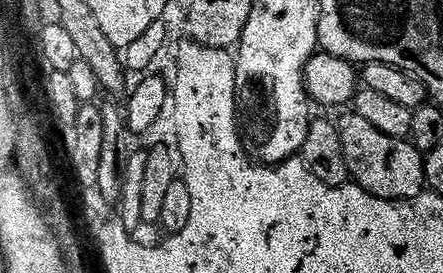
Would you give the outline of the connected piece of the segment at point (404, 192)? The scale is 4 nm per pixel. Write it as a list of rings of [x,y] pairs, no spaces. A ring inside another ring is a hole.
[[[356,111],[347,112],[349,113],[343,118],[338,118],[337,124],[354,184],[386,201],[409,201],[424,192],[427,185],[427,167],[424,154],[419,154],[418,147],[410,145],[410,140],[395,138],[378,130],[369,119],[363,118]]]

